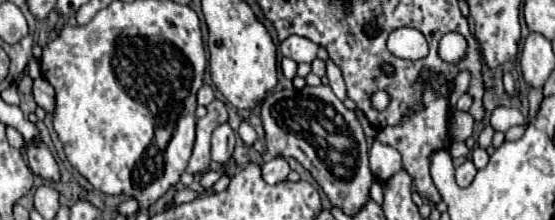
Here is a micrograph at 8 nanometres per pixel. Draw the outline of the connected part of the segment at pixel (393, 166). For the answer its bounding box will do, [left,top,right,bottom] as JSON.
[370,141,402,185]

